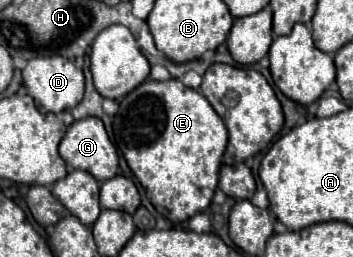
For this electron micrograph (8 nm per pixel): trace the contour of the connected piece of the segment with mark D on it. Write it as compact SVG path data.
M52 55L52 57L34 57L28 61L26 69L22 71L24 85L28 89L28 95L34 97L36 105L44 107L50 113L62 113L66 109L74 109L84 95L84 73L74 65L74 61Z

